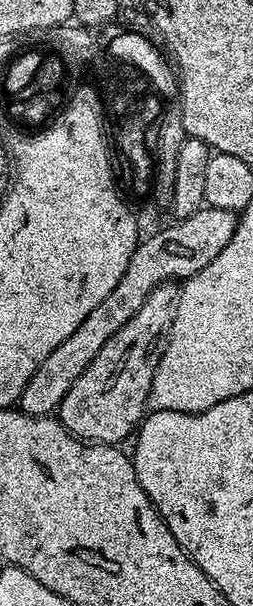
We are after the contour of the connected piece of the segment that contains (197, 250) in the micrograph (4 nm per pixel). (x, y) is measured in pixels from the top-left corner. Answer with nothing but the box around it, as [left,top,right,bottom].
[18,207,237,417]

